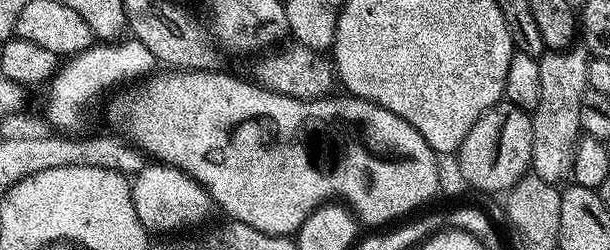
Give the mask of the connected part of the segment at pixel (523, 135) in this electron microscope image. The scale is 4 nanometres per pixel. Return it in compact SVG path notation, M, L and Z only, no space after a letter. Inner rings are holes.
M501 101L495 103L478 121L474 129L466 133L458 152L460 175L473 187L473 192L507 193L523 175L529 174L532 166L532 117L529 112L518 109L513 103Z

